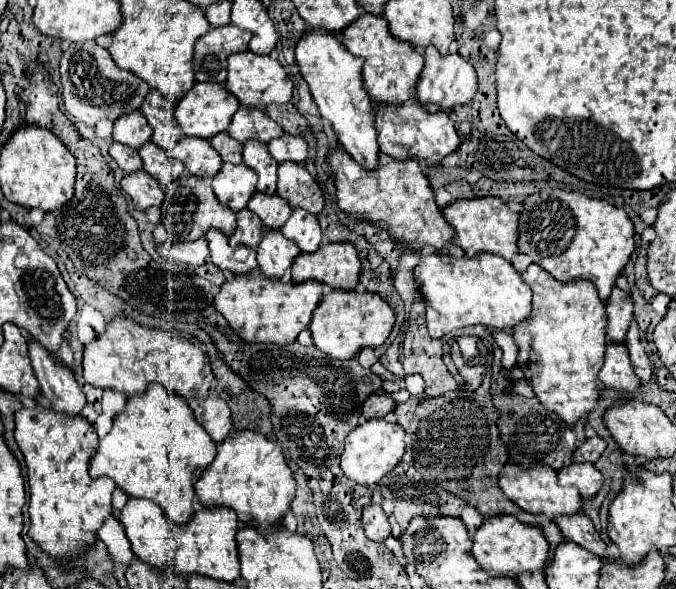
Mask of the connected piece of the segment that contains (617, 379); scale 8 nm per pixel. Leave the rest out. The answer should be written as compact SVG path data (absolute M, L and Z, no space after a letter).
M606 344L604 366L598 372L598 378L604 386L624 392L634 392L640 386L640 378L634 374L628 350L622 344Z

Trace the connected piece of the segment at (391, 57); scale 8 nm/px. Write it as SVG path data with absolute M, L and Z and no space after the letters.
M368 12L362 14L356 24L350 24L344 32L338 36L342 44L348 48L358 58L364 58L362 66L362 80L364 80L364 90L368 96L376 102L404 102L416 94L416 80L420 76L420 70L424 66L424 56L410 46L408 42L400 42L394 38L388 30L388 24L382 16L368 16Z

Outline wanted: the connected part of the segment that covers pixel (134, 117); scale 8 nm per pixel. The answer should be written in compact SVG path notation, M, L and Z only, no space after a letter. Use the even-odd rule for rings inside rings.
M140 110L128 112L128 116L120 116L120 120L114 122L112 138L120 144L130 146L130 148L140 148L144 142L150 140L150 136L152 136L152 130Z

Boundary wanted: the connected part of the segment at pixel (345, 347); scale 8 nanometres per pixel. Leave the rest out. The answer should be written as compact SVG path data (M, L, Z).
M328 290L322 296L312 316L310 332L312 332L314 344L322 352L326 352L328 356L336 360L348 360L348 358L354 358L356 352L364 346L378 348L380 344L384 344L388 334L392 332L392 326L394 326L394 312L386 304L386 300L380 298L380 294L368 292L368 290L364 292L362 290L352 290L352 292Z

